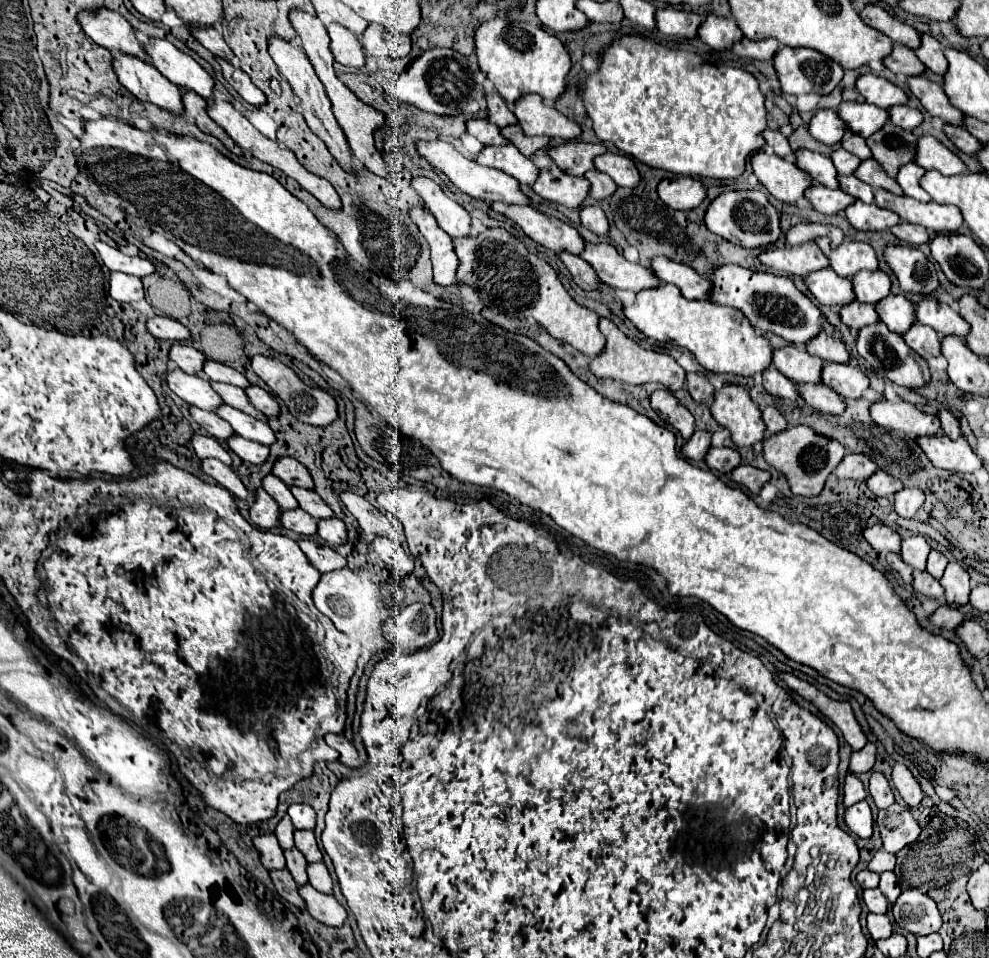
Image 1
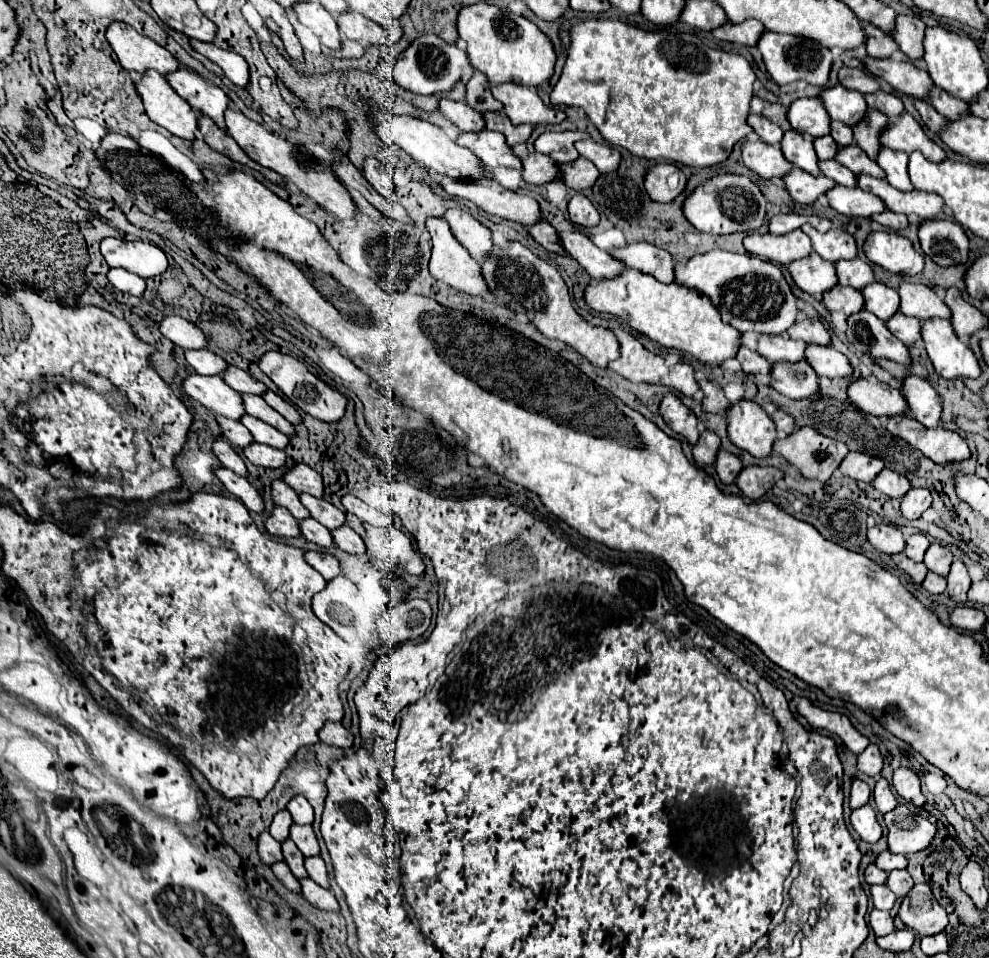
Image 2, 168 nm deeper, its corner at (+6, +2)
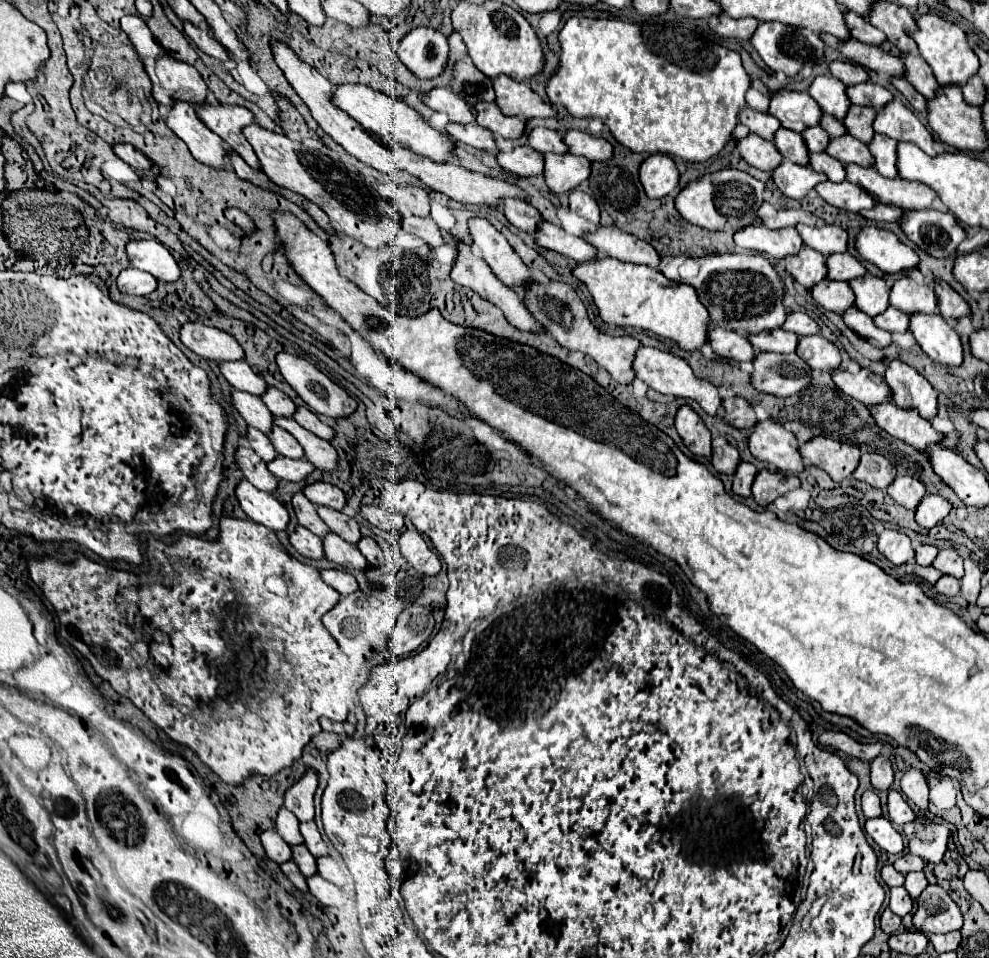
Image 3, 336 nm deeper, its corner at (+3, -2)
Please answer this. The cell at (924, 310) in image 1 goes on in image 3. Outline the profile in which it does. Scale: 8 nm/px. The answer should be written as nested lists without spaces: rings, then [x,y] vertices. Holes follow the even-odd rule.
[[[901,277],[893,283],[889,303],[907,315],[915,313],[935,313],[939,309],[939,299],[929,285],[919,285],[909,277]]]

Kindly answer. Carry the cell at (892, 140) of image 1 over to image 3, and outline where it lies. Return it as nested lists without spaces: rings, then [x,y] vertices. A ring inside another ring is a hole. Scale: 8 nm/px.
[[[851,105],[847,117],[843,119],[845,127],[847,127],[847,133],[857,137],[859,141],[863,141],[865,145],[871,143],[875,131],[873,131],[873,121],[877,117],[877,111],[873,107],[857,107],[857,105]]]

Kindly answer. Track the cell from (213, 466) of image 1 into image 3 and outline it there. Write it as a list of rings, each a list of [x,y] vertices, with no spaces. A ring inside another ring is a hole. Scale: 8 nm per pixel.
[[[241,479],[237,483],[235,495],[249,519],[253,519],[273,531],[283,531],[287,527],[289,513],[271,493],[265,493],[265,491],[253,487],[247,479]]]

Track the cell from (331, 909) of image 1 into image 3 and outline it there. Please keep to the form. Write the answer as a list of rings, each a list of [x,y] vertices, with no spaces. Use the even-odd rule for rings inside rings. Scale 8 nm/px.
[[[313,875],[307,879],[307,885],[309,885],[309,893],[325,907],[337,907],[339,905],[339,897],[341,897],[341,891],[339,887],[333,887],[333,883],[321,879],[321,875]]]

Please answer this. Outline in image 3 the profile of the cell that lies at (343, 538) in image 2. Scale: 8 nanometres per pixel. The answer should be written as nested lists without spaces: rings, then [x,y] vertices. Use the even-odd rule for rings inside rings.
[[[363,537],[363,539],[357,543],[357,549],[361,551],[361,555],[367,559],[367,563],[369,563],[371,567],[383,565],[385,553],[381,551],[381,547],[379,547],[371,537]]]

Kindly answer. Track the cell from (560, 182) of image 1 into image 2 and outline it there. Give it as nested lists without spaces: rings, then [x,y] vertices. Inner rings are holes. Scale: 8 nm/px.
[[[530,153],[522,159],[522,179],[526,183],[542,185],[546,181],[554,181],[558,175],[558,163],[542,153]]]

